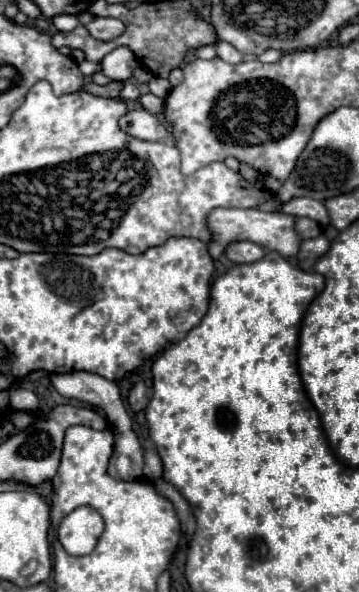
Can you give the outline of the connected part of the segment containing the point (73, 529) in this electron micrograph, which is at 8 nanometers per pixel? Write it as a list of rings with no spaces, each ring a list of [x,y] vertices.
[[[77,507],[59,527],[59,541],[69,555],[87,555],[103,533],[103,517],[89,507]]]

